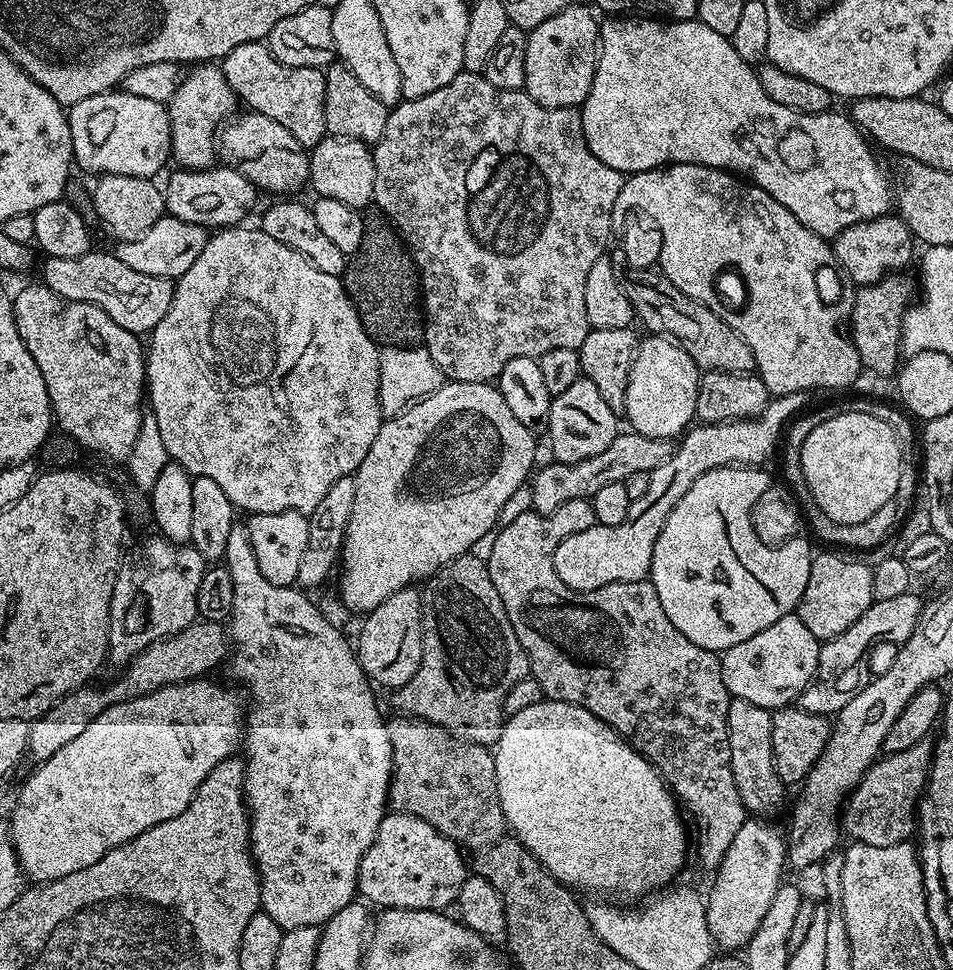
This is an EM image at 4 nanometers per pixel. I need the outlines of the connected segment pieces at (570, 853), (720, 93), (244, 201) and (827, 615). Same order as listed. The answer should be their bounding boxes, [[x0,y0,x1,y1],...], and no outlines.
[[494,699,690,898],[579,14,894,238],[162,166,258,230],[798,550,872,641]]

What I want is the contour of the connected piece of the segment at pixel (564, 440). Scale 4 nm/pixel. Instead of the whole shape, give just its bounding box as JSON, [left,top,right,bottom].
[546,378,618,464]

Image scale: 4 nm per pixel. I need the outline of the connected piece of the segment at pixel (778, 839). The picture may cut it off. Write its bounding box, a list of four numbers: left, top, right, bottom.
[706,818,786,950]

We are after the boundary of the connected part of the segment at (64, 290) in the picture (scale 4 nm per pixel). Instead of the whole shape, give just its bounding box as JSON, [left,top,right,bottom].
[42,250,176,334]

